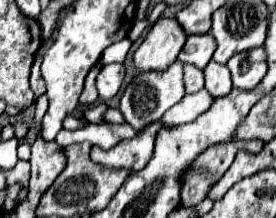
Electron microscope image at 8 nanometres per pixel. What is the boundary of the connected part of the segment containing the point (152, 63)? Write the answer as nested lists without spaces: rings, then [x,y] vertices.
[[[161,17],[135,51],[135,69],[145,73],[163,71],[171,67],[177,61],[177,55],[181,53],[185,39],[187,37],[175,19]]]

